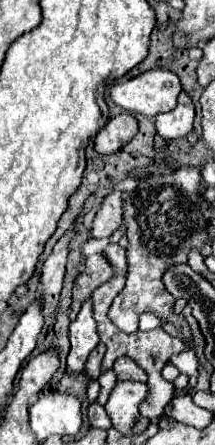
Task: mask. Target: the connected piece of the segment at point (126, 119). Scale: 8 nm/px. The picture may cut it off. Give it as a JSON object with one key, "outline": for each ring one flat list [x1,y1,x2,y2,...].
{"outline":[[121,113,105,123,105,127,95,135,95,151,101,155,111,155,129,143,137,133,137,119,131,113]]}

